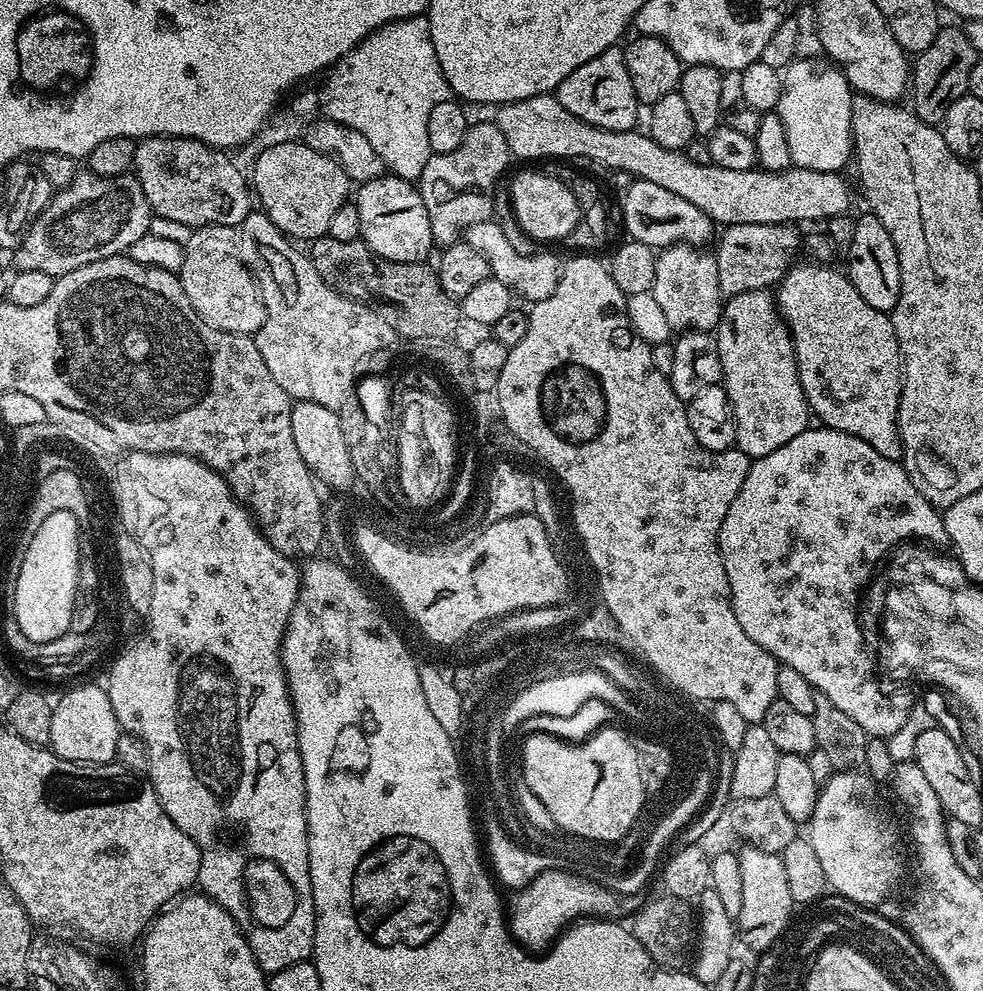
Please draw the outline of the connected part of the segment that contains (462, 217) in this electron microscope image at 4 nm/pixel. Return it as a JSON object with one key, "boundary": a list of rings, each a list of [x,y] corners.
{"boundary":[[[495,122],[473,123],[458,150],[428,157],[418,181],[418,191],[428,211],[432,238],[437,245],[448,246],[456,236],[472,227],[483,224],[492,212],[492,195],[496,192],[496,179],[508,168],[510,153],[502,130]]]}

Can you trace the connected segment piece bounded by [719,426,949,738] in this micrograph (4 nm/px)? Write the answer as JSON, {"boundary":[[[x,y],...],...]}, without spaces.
{"boundary":[[[809,426],[802,434],[798,434],[798,438],[790,438],[786,446],[778,446],[778,450],[770,454],[755,457],[749,463],[746,482],[742,482],[734,502],[728,505],[720,527],[720,557],[728,575],[728,591],[732,598],[732,609],[738,618],[738,626],[742,626],[742,630],[746,630],[749,638],[758,646],[762,646],[762,650],[769,652],[777,662],[798,670],[798,674],[802,674],[806,682],[810,682],[816,691],[826,695],[838,710],[849,715],[854,722],[858,722],[862,730],[872,738],[887,738],[896,734],[906,722],[908,708],[904,704],[903,706],[895,704],[880,689],[880,684],[872,673],[872,660],[864,649],[864,636],[860,633],[859,622],[856,621],[856,607],[860,604],[860,591],[863,590],[864,583],[872,572],[872,563],[883,552],[888,552],[893,547],[892,552],[901,542],[914,542],[912,540],[920,540],[916,542],[929,540],[932,544],[949,543],[943,515],[933,504],[926,502],[926,498],[922,498],[918,490],[914,490],[914,482],[910,482],[903,463],[900,460],[882,458],[882,454],[878,454],[874,446],[862,442],[862,438],[823,426]]]}

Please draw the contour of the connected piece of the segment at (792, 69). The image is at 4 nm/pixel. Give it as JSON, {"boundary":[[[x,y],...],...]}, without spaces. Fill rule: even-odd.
{"boundary":[[[797,58],[783,69],[780,101],[774,111],[782,118],[782,126],[786,130],[786,146],[790,146],[790,158],[795,167],[819,172],[840,172],[847,164],[849,167],[854,156],[854,90],[839,68],[824,64],[819,64],[816,60]]]}

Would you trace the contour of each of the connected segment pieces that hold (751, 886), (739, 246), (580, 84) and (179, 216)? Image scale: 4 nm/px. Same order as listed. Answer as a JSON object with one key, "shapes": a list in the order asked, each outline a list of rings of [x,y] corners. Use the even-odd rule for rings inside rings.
{"shapes":[[[[753,846],[745,847],[739,853],[742,870],[742,906],[743,912],[738,917],[739,927],[744,927],[748,940],[756,948],[768,948],[780,936],[780,928],[788,924],[792,916],[794,903],[787,882],[786,870],[779,855],[764,852]]],[[[729,224],[715,241],[718,286],[721,297],[737,296],[750,290],[767,289],[783,279],[793,263],[796,248],[801,247],[801,233],[790,224]]],[[[619,47],[607,48],[602,54],[590,58],[574,74],[570,74],[556,87],[556,101],[574,118],[604,128],[607,132],[627,132],[635,129],[638,101],[634,85],[630,82],[630,70],[626,70],[623,51]]],[[[145,136],[137,143],[133,155],[134,175],[140,181],[153,213],[164,220],[173,220],[176,224],[189,224],[196,229],[204,224],[227,224],[240,226],[254,208],[250,193],[250,184],[240,173],[240,168],[231,160],[227,151],[211,148],[200,140],[191,140],[185,136]]]]}

